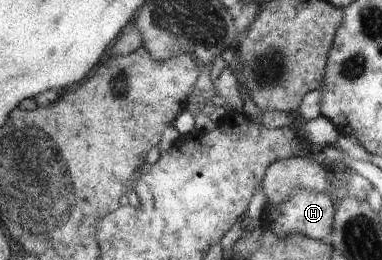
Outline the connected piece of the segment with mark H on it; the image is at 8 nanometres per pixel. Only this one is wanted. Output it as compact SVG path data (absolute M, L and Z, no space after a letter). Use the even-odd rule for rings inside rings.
M302 189L292 195L292 199L284 201L282 205L273 207L272 213L266 211L264 219L270 223L270 227L278 237L288 237L288 235L304 235L310 239L321 242L329 242L335 222L337 197L332 193L316 193L312 189Z

